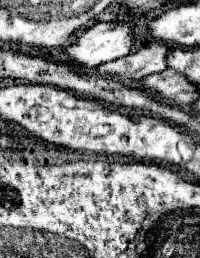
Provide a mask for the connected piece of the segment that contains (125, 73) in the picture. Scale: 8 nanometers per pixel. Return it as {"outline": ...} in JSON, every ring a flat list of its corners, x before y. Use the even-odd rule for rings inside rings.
{"outline":[[152,42,148,46,142,46,136,52,130,52,128,56,120,58,120,60,100,64,96,68,96,72,104,74,104,76,120,78,120,80,140,80,140,78,144,78,148,74,166,70,164,56,166,56,168,50,170,48,166,44]]}

